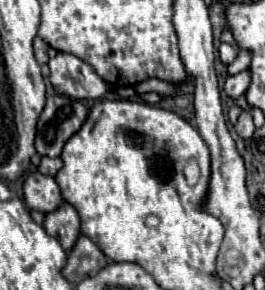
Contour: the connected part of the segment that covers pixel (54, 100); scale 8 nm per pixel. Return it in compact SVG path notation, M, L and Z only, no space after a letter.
M61 94L47 98L47 104L37 122L37 152L49 158L59 156L65 142L83 126L87 114L89 110L79 100Z

